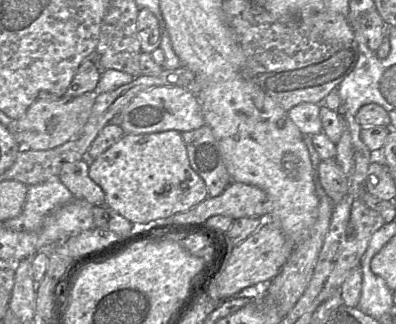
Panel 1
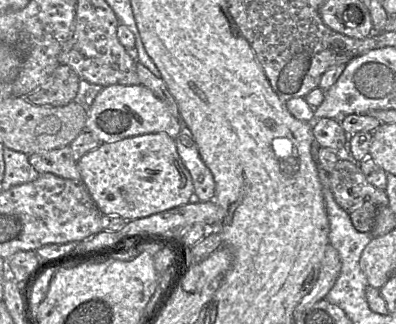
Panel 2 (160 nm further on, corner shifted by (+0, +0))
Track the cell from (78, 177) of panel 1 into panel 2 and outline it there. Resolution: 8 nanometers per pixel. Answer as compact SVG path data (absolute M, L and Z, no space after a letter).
M70 146L34 153L28 155L28 159L40 174L51 173L65 179L81 181L78 161L75 160Z

